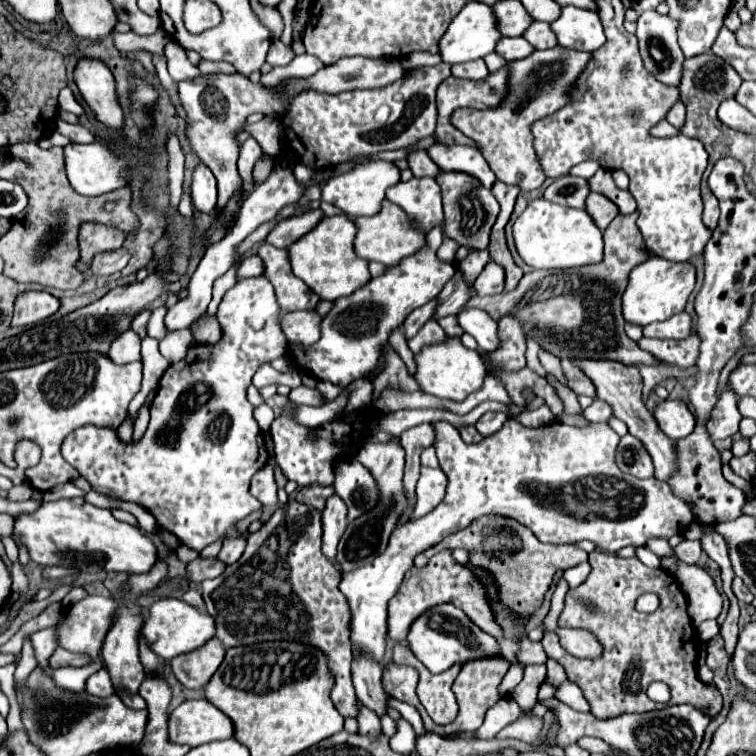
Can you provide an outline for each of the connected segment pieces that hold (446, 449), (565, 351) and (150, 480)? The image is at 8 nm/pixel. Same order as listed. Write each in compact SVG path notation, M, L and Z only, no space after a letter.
M506 420L504 428L480 444L466 444L454 426L446 422L438 422L436 426L436 456L440 460L440 468L448 476L448 490L444 500L428 512L424 518L410 518L402 526L398 526L388 542L384 554L380 554L368 566L350 570L342 576L340 592L346 596L352 610L352 652L354 654L370 654L376 662L384 654L384 638L386 638L386 606L388 600L396 594L404 574L414 564L414 556L438 544L442 538L464 530L472 520L486 514L502 514L508 518L516 518L520 524L528 526L540 542L554 544L574 544L574 542L594 542L604 552L616 552L626 546L646 546L650 538L668 540L672 532L684 532L692 520L692 510L680 500L672 498L672 490L666 482L656 478L640 480L630 474L618 470L614 462L614 452L620 436L608 424L590 424L586 428L568 426L562 422L552 422L540 428L524 428L516 420Z
M638 212L628 214L628 216L618 214L610 222L610 226L604 230L604 260L600 264L580 266L580 268L572 268L572 270L534 270L530 274L524 274L524 278L520 280L516 290L512 290L508 294L488 296L488 298L472 296L472 300L466 306L482 308L494 320L504 318L504 314L516 314L516 318L520 318L520 322L524 326L524 336L534 338L540 348L548 350L550 354L558 356L560 360L564 360L564 358L604 358L604 360L622 362L626 366L662 364L658 358L652 358L650 354L640 350L640 346L634 340L630 340L624 332L626 322L622 318L620 300L622 300L622 294L628 284L628 274L632 272L632 268L636 268L638 264L648 260L648 254L644 252L642 234L636 228L636 218L638 218Z
M264 276L240 280L230 288L222 298L216 316L222 326L222 338L216 344L190 346L188 358L168 366L150 405L150 424L140 442L122 444L114 432L84 426L66 438L62 448L64 458L80 470L96 492L142 504L156 518L160 528L176 534L182 544L188 544L194 550L206 548L222 534L232 536L238 520L262 508L250 494L250 480L268 464L268 452L254 420L254 406L246 398L246 390L252 386L254 372L262 364L280 358L288 344L280 326L282 310L276 302L272 284Z

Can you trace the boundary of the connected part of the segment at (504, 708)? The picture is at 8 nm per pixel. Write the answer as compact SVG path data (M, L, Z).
M502 698L498 704L494 704L488 712L486 712L486 720L484 724L476 730L476 734L480 738L496 738L496 734L508 726L510 722L514 722L516 718L520 718L520 706L516 706L516 702L512 698Z

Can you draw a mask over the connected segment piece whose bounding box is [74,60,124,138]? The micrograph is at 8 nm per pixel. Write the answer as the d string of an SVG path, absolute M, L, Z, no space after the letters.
M82 60L76 66L74 80L96 120L110 128L116 138L120 138L120 130L124 130L124 110L118 102L112 72L98 60Z

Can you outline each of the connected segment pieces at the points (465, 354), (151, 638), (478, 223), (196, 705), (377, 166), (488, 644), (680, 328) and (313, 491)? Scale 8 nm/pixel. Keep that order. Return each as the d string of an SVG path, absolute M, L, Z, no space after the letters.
M446 338L440 344L430 344L424 346L416 356L416 382L420 386L422 392L438 396L438 398L448 398L448 400L464 400L470 392L478 390L484 382L486 366L480 360L480 354L476 350L468 350L466 346L462 346L460 338Z
M164 598L164 600L158 600L156 604L152 604L150 614L140 630L140 636L148 642L148 646L152 648L152 652L156 656L170 662L174 656L192 652L198 646L202 646L204 642L208 642L214 636L214 620L208 614L198 612L194 606L190 606L182 600Z
M444 170L436 176L436 182L442 188L442 204L444 204L444 234L454 238L460 246L466 248L486 248L490 238L490 228L500 212L500 204L494 194L480 186L476 178L468 174L444 174Z
M206 698L186 700L170 714L168 736L172 744L194 742L186 746L200 746L206 742L232 738L234 726L232 720Z
M384 160L362 162L356 164L352 170L330 178L322 186L322 200L334 204L336 208L340 208L350 216L374 216L376 210L380 210L380 202L384 200L386 188L396 184L398 180L400 180L400 170L392 162L384 162Z
M440 604L440 606L434 606L432 610L426 610L424 614L420 614L420 618L416 618L416 622L410 626L408 644L410 644L410 650L414 652L414 656L432 674L448 670L454 662L468 662L474 658L500 654L498 642L490 634L482 632L476 624L472 624L472 620L454 604Z
M680 312L664 322L648 324L644 326L644 336L646 338L686 338L692 332L692 322L686 312Z
M308 486L308 488L302 488L298 494L296 494L296 500L300 504L306 504L306 506L312 506L316 508L318 512L322 512L325 507L328 496L334 494L334 488L328 486L328 488L322 488L322 486Z

